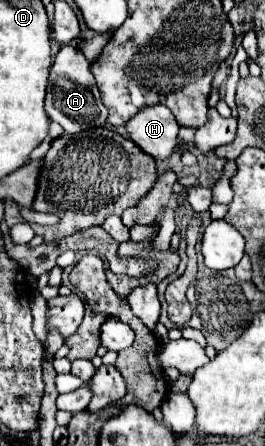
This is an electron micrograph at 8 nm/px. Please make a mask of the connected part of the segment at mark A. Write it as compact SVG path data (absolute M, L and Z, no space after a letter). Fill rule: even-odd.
M64 45L52 65L50 71L50 85L48 85L48 95L46 95L46 113L52 121L62 125L62 129L68 135L86 131L90 127L102 127L106 123L106 107L100 101L100 93L96 87L96 81L90 73L90 63L86 57L70 45Z

